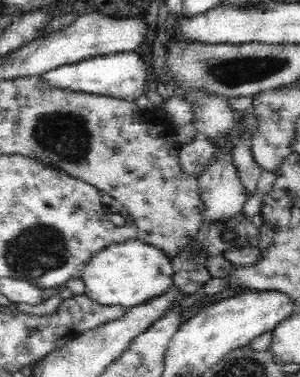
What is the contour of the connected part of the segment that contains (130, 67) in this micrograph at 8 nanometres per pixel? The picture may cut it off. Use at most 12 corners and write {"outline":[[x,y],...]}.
{"outline":[[117,53],[63,65],[38,78],[49,87],[136,101],[145,62]]}

